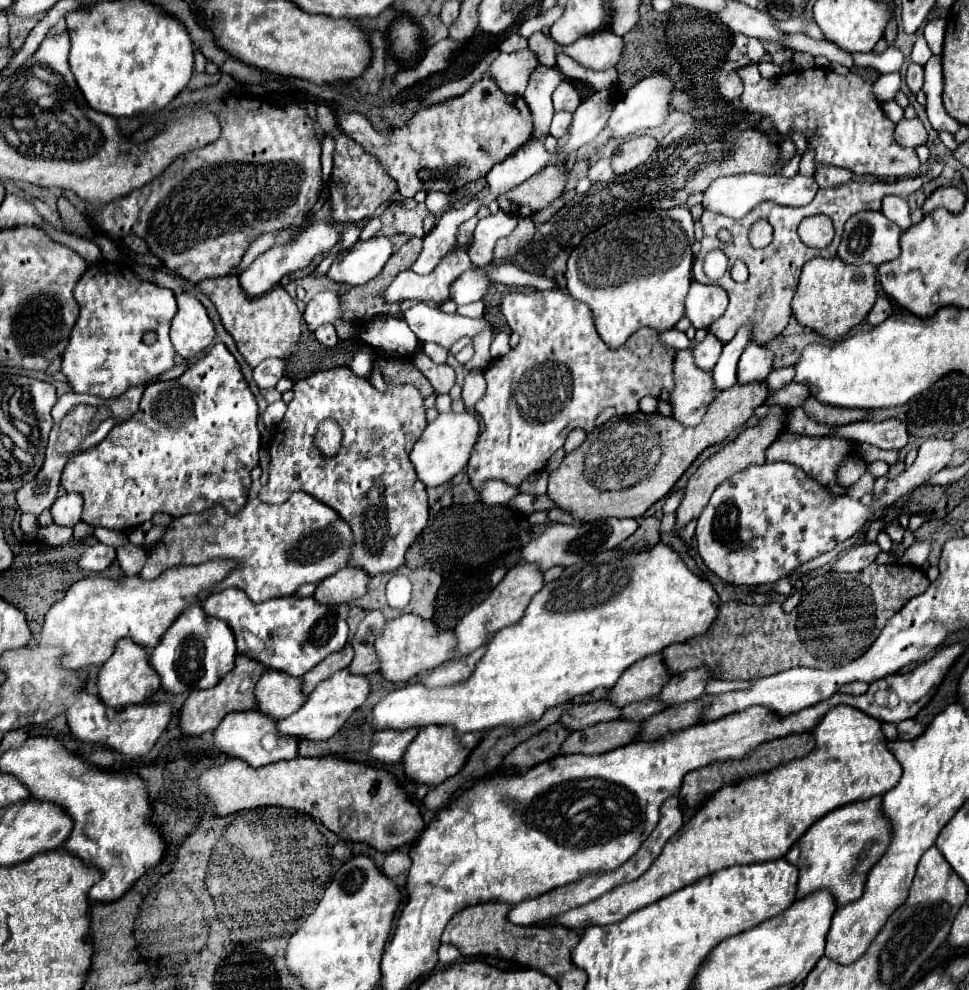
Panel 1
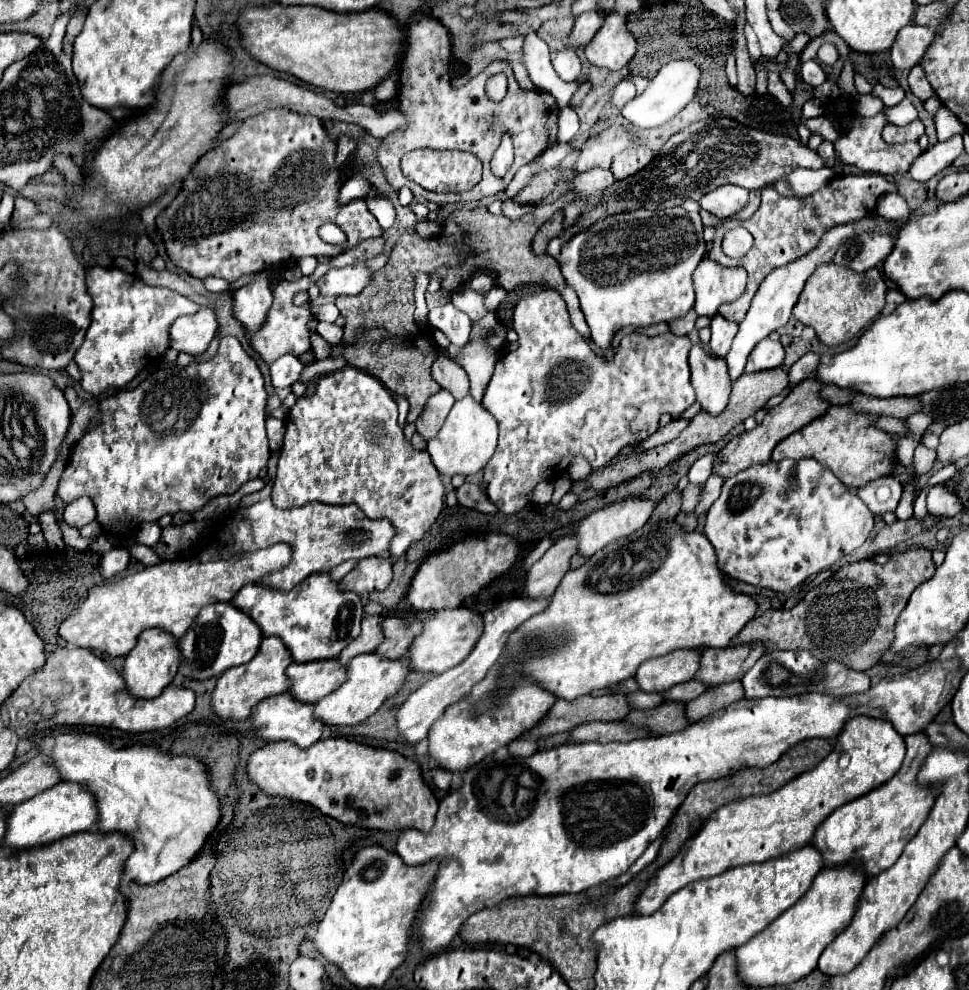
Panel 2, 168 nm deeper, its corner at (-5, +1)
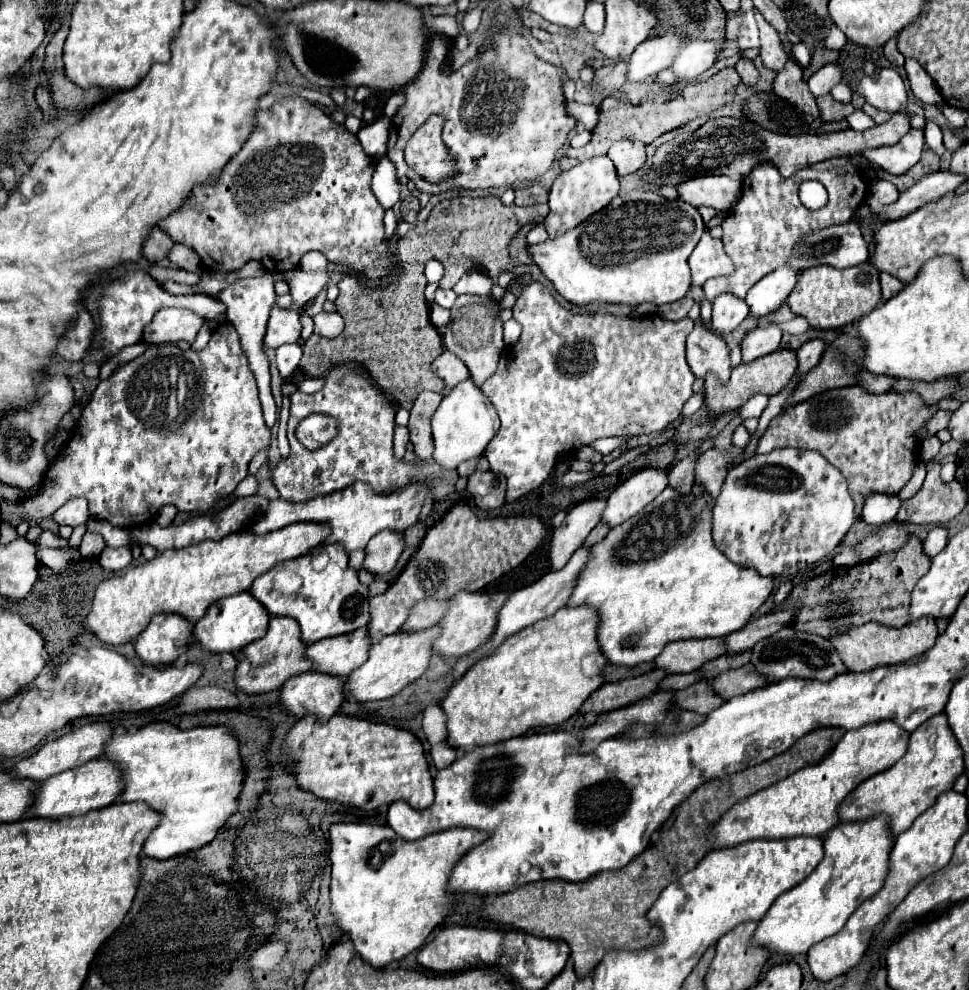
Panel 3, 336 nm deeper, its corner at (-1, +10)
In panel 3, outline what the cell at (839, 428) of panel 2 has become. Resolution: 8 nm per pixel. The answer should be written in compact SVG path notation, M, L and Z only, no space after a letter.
M863 386L835 388L835 390L815 394L809 400L803 400L799 404L793 404L783 414L773 418L769 422L767 430L763 432L763 436L759 438L757 452L765 454L775 448L799 448L799 450L821 452L845 476L845 480L849 484L849 494L857 506L857 518L861 518L861 510L863 510L867 496L871 496L871 494L895 496L911 480L915 464L921 462L917 434L937 410L939 410L937 404L927 406L921 400L921 396L917 396L915 392L871 394Z

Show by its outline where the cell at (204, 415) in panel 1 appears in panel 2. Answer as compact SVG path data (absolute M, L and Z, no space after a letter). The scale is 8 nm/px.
M223 337L217 349L217 355L205 363L191 363L183 369L175 369L169 371L167 375L163 375L163 371L155 371L153 375L149 375L143 383L139 383L133 391L121 391L109 399L101 401L101 423L91 429L73 449L73 455L63 471L63 477L59 481L57 487L57 495L69 503L75 497L87 495L91 497L91 501L95 503L97 509L97 521L101 523L101 527L129 527L135 529L135 525L139 523L149 523L149 521L159 521L163 515L167 513L177 513L177 511L185 511L185 513L193 513L197 509L201 509L209 499L213 499L215 495L231 495L235 493L243 483L255 479L259 475L259 471L267 465L269 459L269 443L267 443L267 433L265 433L265 401L267 401L267 393L263 387L263 377L255 365L255 361L243 351L241 343L235 337Z

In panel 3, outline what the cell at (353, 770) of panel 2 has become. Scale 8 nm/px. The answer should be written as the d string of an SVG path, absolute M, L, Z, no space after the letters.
M335 714L323 724L317 716L305 716L287 734L283 754L293 760L293 774L299 786L323 800L335 800L363 810L405 800L413 808L423 810L435 798L433 778L421 742L413 732L389 724L345 714Z

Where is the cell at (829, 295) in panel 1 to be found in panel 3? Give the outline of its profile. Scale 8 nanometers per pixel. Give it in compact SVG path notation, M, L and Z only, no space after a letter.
M861 264L845 270L835 270L829 266L815 266L799 274L797 286L787 298L787 304L793 314L803 316L813 328L841 328L853 324L857 318L869 314L881 300L879 288L879 270L873 264Z

